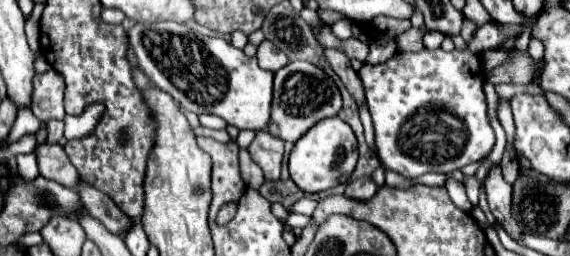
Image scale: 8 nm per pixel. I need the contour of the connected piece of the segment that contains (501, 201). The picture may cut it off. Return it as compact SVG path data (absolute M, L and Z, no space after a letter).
M500 168L490 170L490 174L484 182L484 190L486 190L486 198L488 198L488 208L490 208L492 216L496 218L496 222L508 232L510 238L518 240L524 232L520 230L518 222L510 214L512 186L508 182L504 182Z

